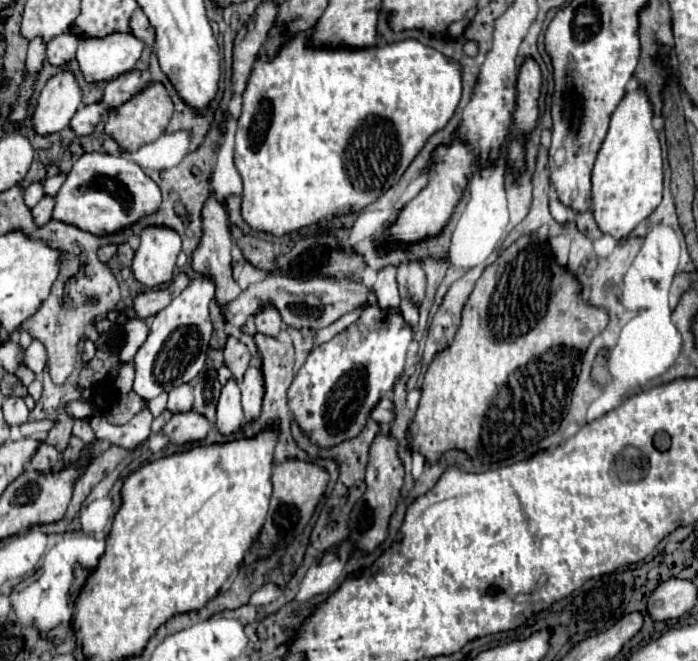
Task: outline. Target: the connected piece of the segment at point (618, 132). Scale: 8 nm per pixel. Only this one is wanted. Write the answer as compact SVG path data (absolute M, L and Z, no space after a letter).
M637 89L623 97L615 113L607 137L597 153L591 173L593 183L593 215L601 229L611 237L625 239L643 219L647 219L663 197L663 159L657 131L651 125L653 111L647 95Z

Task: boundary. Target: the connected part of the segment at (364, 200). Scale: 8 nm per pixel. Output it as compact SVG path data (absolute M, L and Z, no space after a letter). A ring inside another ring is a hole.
M313 29L295 35L281 51L279 55L269 61L267 57L259 57L253 65L247 89L243 93L243 113L239 117L237 133L235 133L235 167L243 177L243 219L253 231L271 233L277 237L289 235L301 227L313 225L325 217L335 217L343 209L361 211L369 203L377 201L391 185L399 181L403 171L409 167L409 163L415 159L415 155L423 149L425 141L439 129L447 125L447 121L453 117L457 103L461 99L461 65L457 61L451 61L443 57L439 51L415 41L405 39L399 43L383 45L383 47L369 47L369 49L323 49L323 47L311 47L309 37Z

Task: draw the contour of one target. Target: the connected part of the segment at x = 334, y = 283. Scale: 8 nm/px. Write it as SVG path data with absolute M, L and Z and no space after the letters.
M269 273L261 283L249 285L235 301L227 303L221 313L223 319L235 327L245 325L263 305L273 303L285 325L295 327L295 329L323 329L335 323L339 317L345 313L359 309L359 307L369 307L377 305L377 295L373 289L363 285L361 281L349 281L349 277L311 277L311 279L299 279L293 275L283 275L283 273Z

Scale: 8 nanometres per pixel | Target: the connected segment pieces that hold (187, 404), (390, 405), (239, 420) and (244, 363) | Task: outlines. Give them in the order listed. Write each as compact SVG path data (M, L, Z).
M181 385L177 389L171 389L167 409L171 413L187 413L193 407L193 387Z
M381 399L379 405L373 409L371 417L379 423L379 425L387 425L387 423L393 423L395 421L395 403L391 399Z
M229 379L229 383L221 391L221 399L217 403L217 431L221 435L233 435L241 431L243 425L243 409L241 409L241 393L239 385Z
M229 337L227 345L225 345L225 351L223 351L223 361L229 367L229 371L233 373L233 379L237 383L241 383L243 381L243 373L247 371L249 361L251 361L249 347L245 343L241 343L239 339Z

